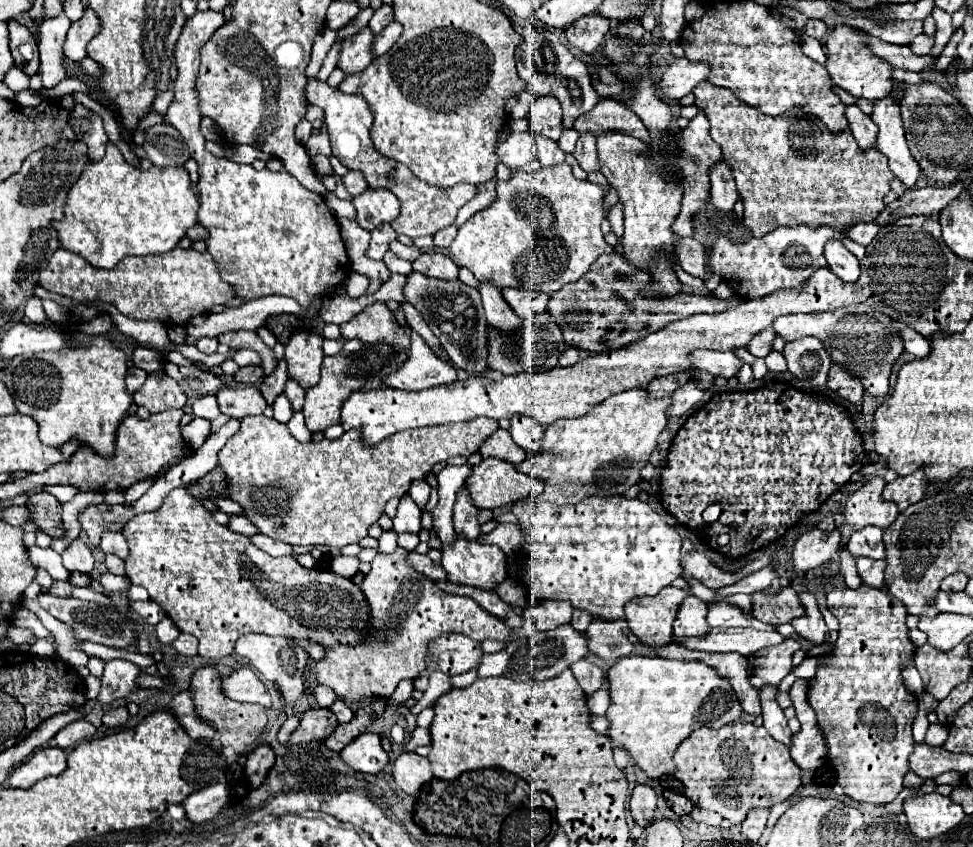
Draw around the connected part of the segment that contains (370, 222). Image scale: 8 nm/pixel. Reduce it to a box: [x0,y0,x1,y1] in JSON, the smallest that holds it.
[352,190,400,232]

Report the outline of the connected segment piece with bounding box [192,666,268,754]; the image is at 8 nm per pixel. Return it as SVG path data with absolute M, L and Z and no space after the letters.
M210 666L200 668L200 670L194 672L194 676L192 676L192 690L194 690L196 716L200 720L208 722L220 734L222 746L232 746L238 754L242 754L264 732L264 728L268 724L268 714L266 714L266 708L260 704L226 700L226 696L222 696L222 692L218 692L220 680L222 680L222 676L214 668L210 668Z

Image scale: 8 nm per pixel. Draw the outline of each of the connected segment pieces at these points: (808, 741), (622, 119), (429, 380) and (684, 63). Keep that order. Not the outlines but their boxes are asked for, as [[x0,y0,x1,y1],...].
[[790,678,828,770],[574,98,650,144],[382,307,458,390],[658,58,710,100]]

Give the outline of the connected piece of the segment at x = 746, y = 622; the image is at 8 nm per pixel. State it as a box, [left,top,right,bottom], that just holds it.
[706,602,768,628]

